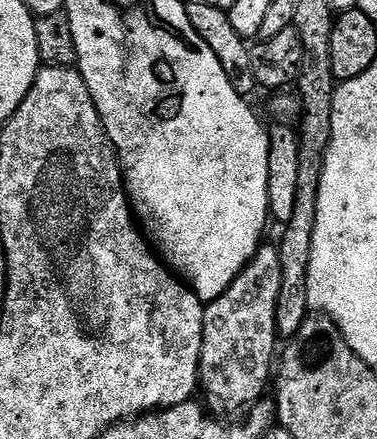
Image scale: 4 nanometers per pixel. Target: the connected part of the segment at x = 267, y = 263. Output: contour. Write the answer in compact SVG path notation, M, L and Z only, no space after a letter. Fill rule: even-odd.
M263 243L259 245L254 258L246 264L244 271L236 275L232 287L228 287L228 291L224 291L220 299L211 301L205 306L198 379L201 392L206 392L205 408L211 414L221 415L226 419L238 419L249 414L250 410L263 400L262 392L265 391L269 381L271 384L272 370L276 365L274 344L280 341L276 327L276 303L280 299L281 282L282 260L278 254L278 246L274 243L271 245Z

